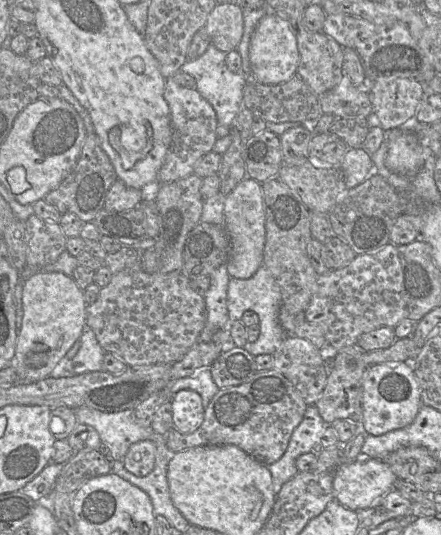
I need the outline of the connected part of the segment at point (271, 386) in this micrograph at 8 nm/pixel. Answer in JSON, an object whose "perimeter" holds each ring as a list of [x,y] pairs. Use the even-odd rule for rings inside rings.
{"perimeter":[[[278,370],[257,371],[247,382],[219,389],[204,408],[201,426],[190,434],[172,428],[165,435],[172,454],[207,445],[235,445],[265,465],[285,453],[294,429],[301,422],[307,404],[293,384]]]}

